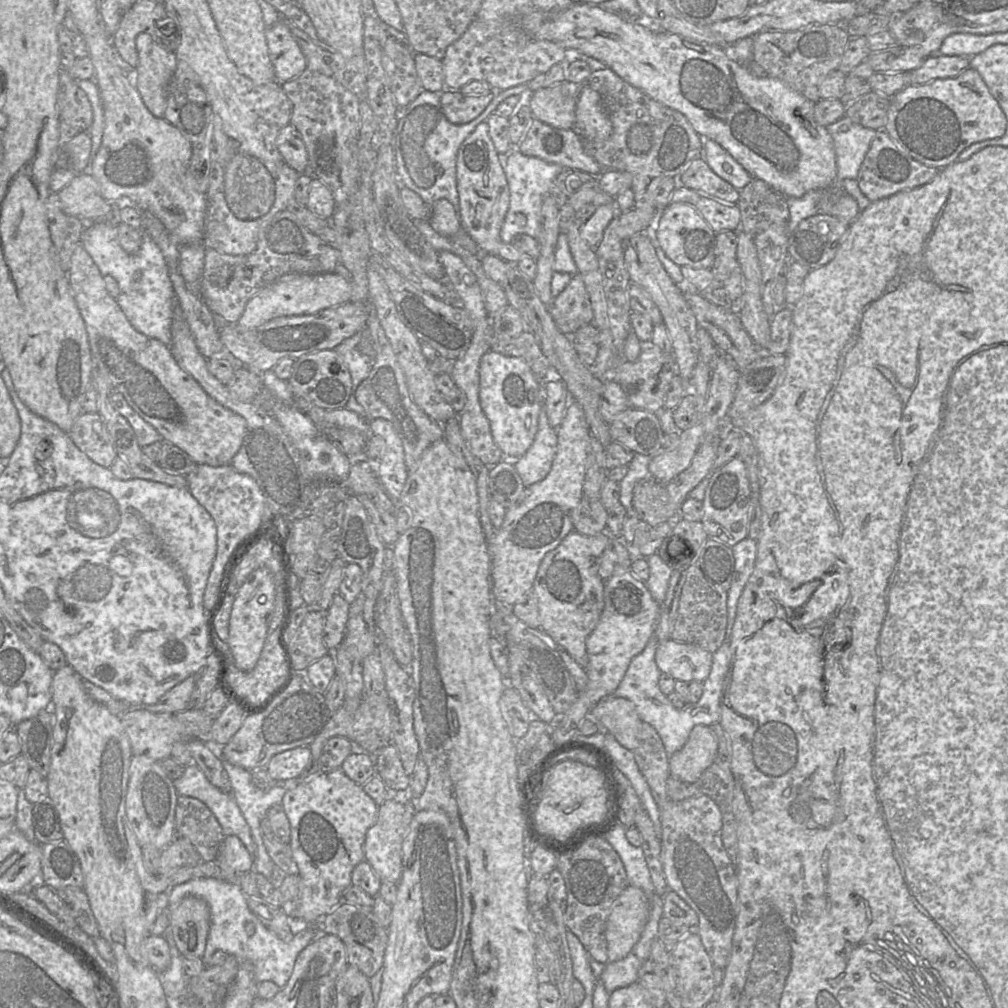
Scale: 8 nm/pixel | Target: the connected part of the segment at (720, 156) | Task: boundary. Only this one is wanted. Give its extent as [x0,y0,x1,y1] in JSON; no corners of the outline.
[701,139,753,190]

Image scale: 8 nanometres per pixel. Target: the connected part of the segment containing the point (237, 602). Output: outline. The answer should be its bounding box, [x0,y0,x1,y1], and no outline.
[227,572,275,672]

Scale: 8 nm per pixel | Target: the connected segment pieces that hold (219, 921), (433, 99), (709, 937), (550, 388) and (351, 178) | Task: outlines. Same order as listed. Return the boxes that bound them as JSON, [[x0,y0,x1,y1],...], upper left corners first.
[[169,878,327,988],[378,83,531,204],[660,795,738,969],[542,381,575,427],[281,28,361,204]]

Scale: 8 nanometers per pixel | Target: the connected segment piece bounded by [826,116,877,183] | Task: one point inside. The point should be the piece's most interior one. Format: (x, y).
(852, 141)

